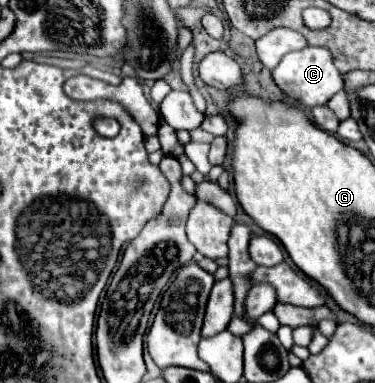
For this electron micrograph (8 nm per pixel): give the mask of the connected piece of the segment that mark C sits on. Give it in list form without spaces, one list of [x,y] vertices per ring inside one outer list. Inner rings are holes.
[[[306,46],[298,52],[286,54],[274,70],[274,80],[284,90],[284,94],[288,94],[294,102],[298,102],[304,108],[326,104],[336,92],[344,88],[342,74],[334,66],[332,54],[328,52],[328,48],[316,48],[316,46]]]

